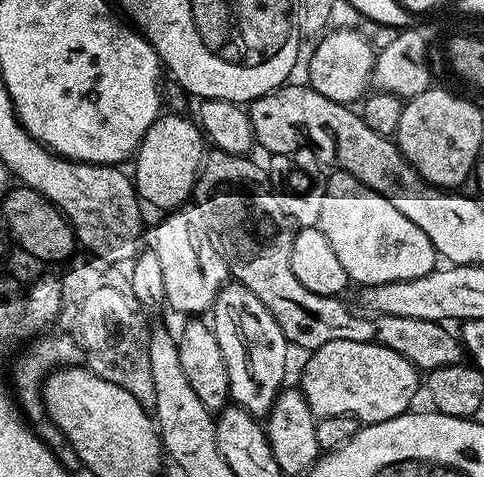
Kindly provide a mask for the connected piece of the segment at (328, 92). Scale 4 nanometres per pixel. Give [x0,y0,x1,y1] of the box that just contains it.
[307,29,376,105]

